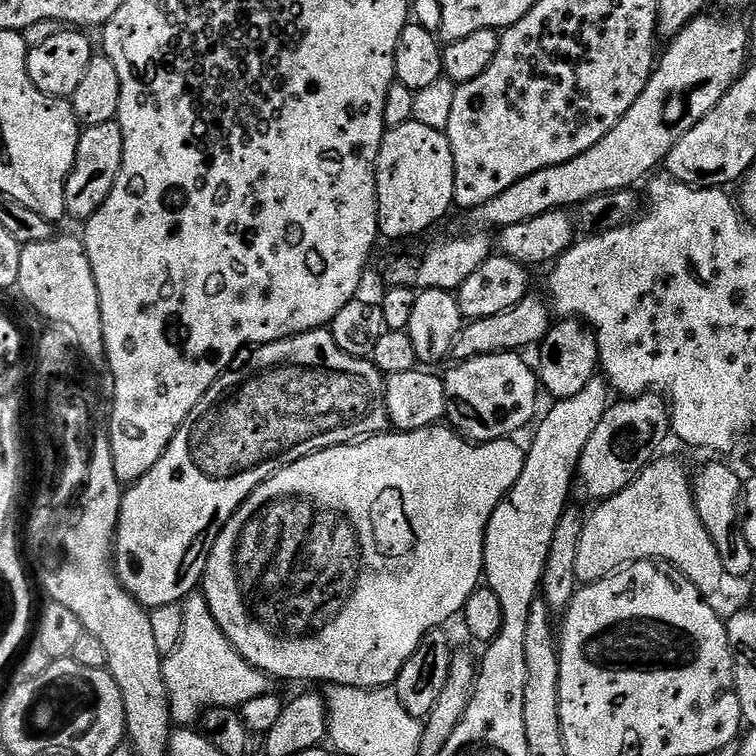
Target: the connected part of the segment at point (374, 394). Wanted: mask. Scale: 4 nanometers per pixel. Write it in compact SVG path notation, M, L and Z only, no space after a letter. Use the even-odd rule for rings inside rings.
M314 328L310 332L288 336L285 340L276 340L272 344L253 347L247 356L248 361L241 368L236 366L225 372L219 380L214 382L214 386L210 386L210 390L206 390L206 394L198 402L198 406L194 406L190 418L186 418L186 422L182 422L178 434L174 434L170 446L162 454L162 458L158 458L156 465L142 478L138 478L138 482L127 485L124 501L120 507L120 521L116 523L114 567L124 588L139 604L144 605L145 609L153 610L171 604L179 605L197 591L198 585L204 579L204 571L212 553L212 544L218 538L218 534L222 534L228 520L244 505L246 498L253 490L262 482L270 479L278 470L282 470L310 454L320 452L323 448L359 442L367 437L379 436L389 431L390 421L384 397L385 377L378 371L371 359L346 354L346 350L342 350L338 346L338 342L334 342L331 331Z

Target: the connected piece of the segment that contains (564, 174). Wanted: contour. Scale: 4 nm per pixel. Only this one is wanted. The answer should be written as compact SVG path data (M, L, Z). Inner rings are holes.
M701 14L691 20L670 41L665 52L663 49L638 102L622 114L618 126L614 126L598 146L590 146L590 150L578 154L578 158L570 158L570 162L538 170L538 174L530 174L522 178L522 182L514 182L510 190L502 190L498 198L490 198L490 202L471 213L476 226L488 230L518 226L518 222L526 222L526 218L568 210L571 204L585 204L590 198L598 198L598 194L632 188L643 176L651 177L651 172L663 165L676 143L698 121L706 118L718 102L722 102L730 86L740 79L749 63L747 27L740 25L736 18L719 20L708 15Z

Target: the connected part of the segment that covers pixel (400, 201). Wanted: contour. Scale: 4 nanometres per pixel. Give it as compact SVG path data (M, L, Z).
M411 120L397 128L389 128L384 133L384 141L380 147L380 153L376 159L376 214L380 218L379 235L388 240L404 240L407 236L420 236L427 228L432 228L448 211L454 208L454 154L450 150L450 142L444 132L434 130L430 126L422 126L422 122Z

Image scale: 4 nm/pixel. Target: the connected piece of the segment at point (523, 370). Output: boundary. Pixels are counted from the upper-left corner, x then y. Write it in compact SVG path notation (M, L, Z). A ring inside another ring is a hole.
M491 352L488 356L475 356L453 363L453 368L442 376L448 407L447 423L473 442L506 440L515 437L515 432L522 431L528 423L531 425L537 419L536 399L542 396L542 388L533 365L531 368L522 357L520 352Z

